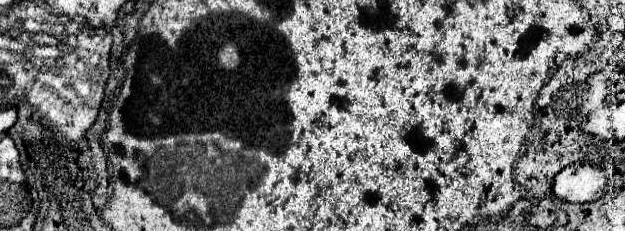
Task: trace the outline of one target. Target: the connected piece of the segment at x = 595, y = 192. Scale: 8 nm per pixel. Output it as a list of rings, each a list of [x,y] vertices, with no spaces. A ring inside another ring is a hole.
[[[589,163],[565,167],[555,175],[551,185],[551,193],[565,203],[591,203],[601,199],[609,189],[609,175]]]

